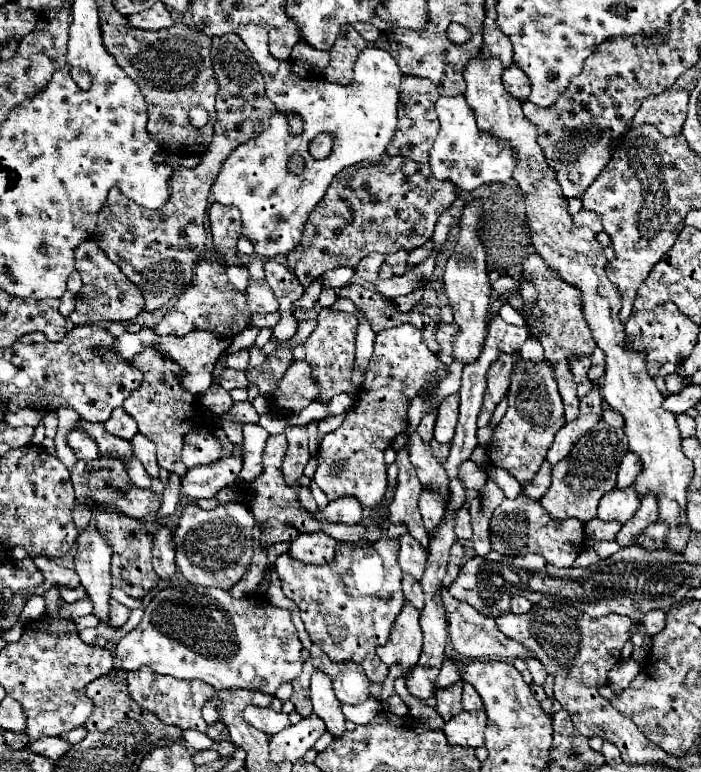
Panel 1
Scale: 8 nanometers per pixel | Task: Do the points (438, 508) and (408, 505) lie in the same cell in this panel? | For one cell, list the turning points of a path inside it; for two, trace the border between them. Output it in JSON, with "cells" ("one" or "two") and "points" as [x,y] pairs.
{"cells":"two","points":[[425,488],[424,491],[422,491],[422,494],[420,495],[418,507],[421,513],[421,518],[425,530],[428,532],[430,538]]}

